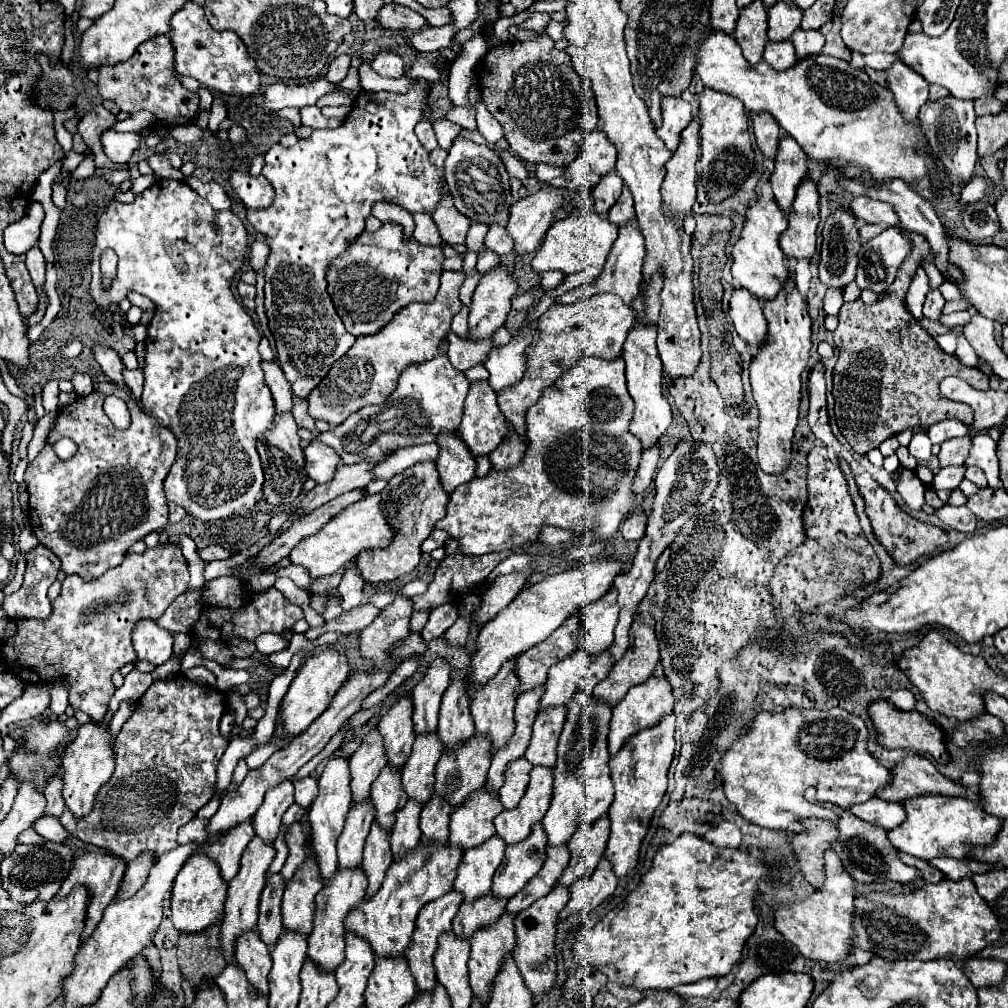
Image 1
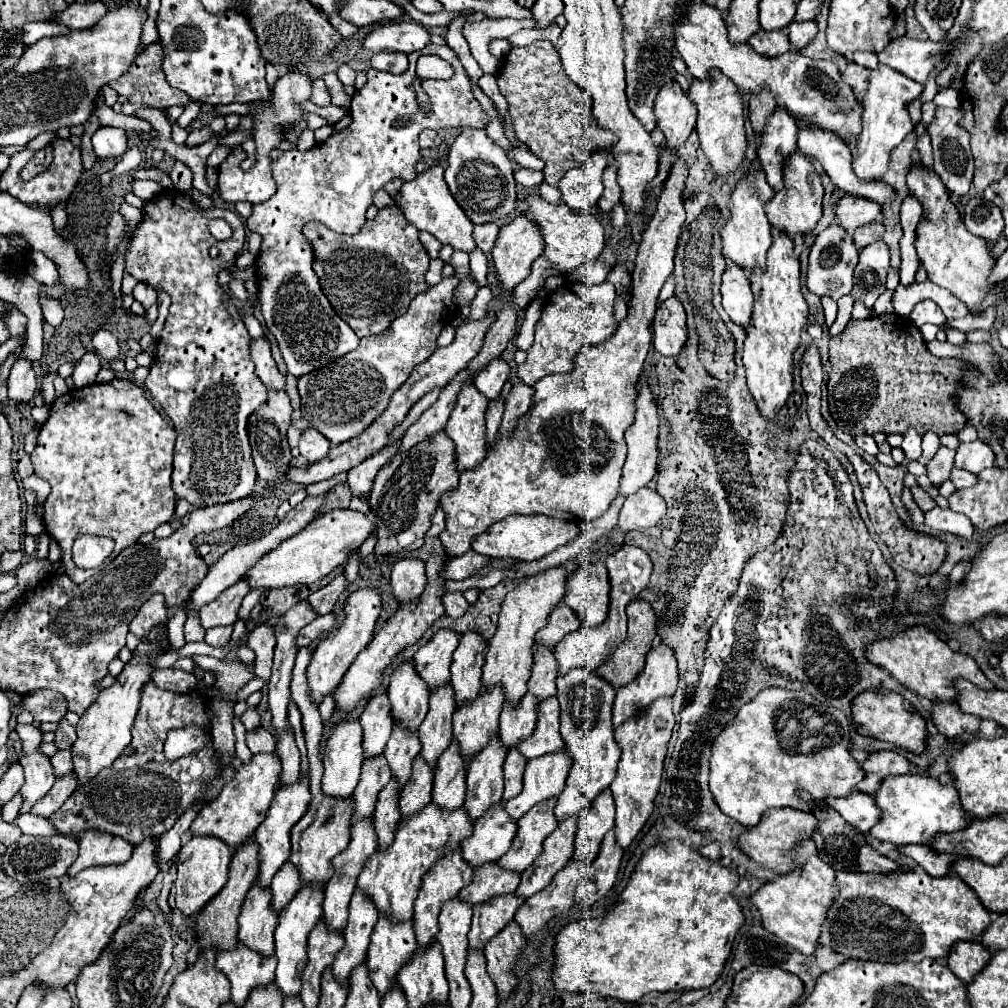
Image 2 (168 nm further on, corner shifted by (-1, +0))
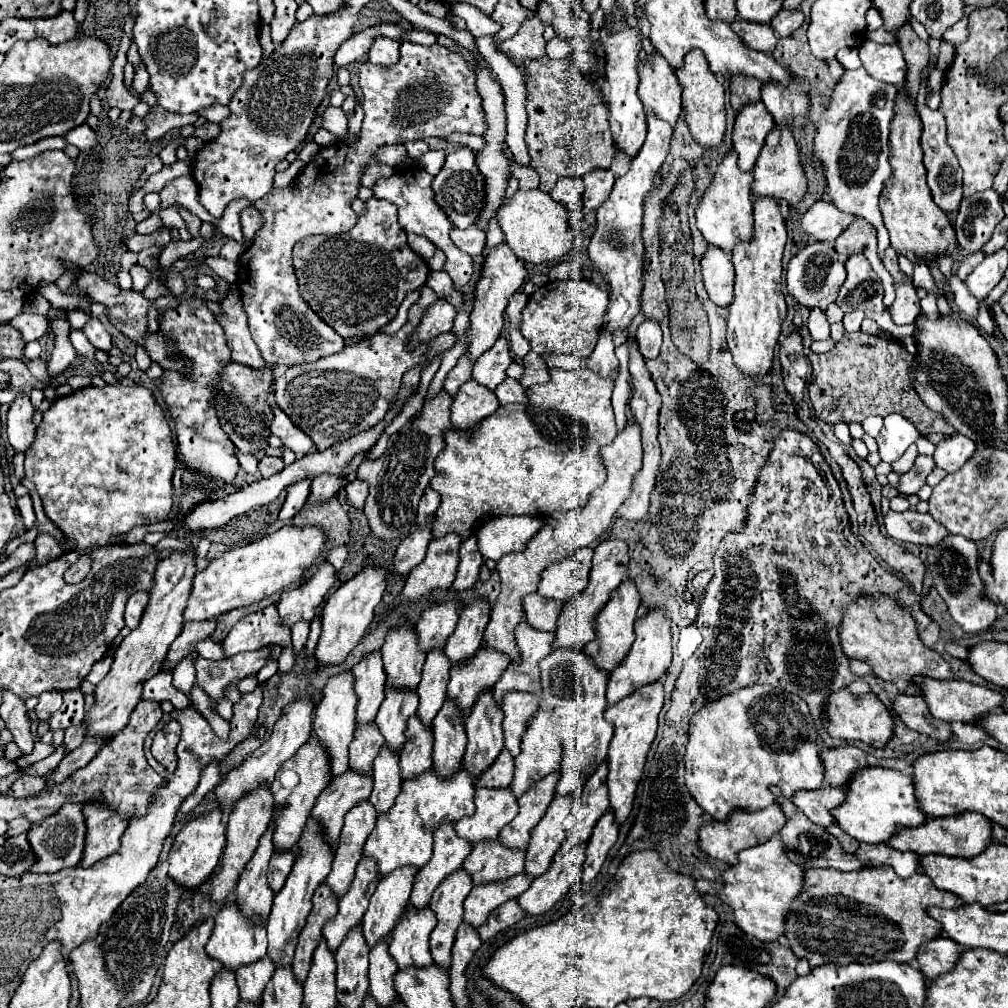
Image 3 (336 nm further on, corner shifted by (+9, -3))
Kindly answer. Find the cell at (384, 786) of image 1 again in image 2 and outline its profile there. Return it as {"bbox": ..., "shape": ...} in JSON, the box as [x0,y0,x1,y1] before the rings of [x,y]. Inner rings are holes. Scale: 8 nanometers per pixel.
{"bbox":[384,726,422,786],"shape":[[[392,726],[390,742],[386,742],[384,756],[388,760],[392,776],[400,782],[400,786],[404,786],[410,778],[412,760],[418,754],[418,750],[422,748],[422,744],[420,746],[418,744],[420,744],[418,732],[406,734],[406,730],[398,730],[398,726]]]}

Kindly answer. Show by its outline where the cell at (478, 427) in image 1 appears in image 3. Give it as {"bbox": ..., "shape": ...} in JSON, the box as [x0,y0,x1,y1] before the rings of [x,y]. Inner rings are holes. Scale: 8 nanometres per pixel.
{"bbox":[472,337,512,391],"shape":[[[500,337],[492,345],[492,349],[488,349],[486,353],[482,353],[476,359],[472,377],[474,377],[474,381],[484,385],[486,389],[494,391],[506,379],[506,369],[510,363],[512,363],[512,357],[510,357],[508,341],[504,337]]]}

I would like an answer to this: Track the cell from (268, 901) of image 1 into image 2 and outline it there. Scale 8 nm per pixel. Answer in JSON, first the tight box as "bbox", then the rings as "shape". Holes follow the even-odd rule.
{"bbox":[270,862,302,912],"shape":[[[290,862],[282,864],[282,868],[278,870],[278,874],[274,874],[270,890],[274,894],[272,904],[276,912],[282,912],[284,906],[294,898],[294,894],[302,888],[302,878],[298,878],[298,870],[294,870],[294,866],[290,866]]]}

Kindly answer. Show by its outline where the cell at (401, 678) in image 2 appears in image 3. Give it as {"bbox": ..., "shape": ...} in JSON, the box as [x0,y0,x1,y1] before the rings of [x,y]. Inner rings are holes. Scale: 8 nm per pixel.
{"bbox":[382,627,426,691],"shape":[[[400,627],[386,635],[382,647],[382,661],[386,671],[386,685],[400,691],[416,691],[422,675],[426,655],[416,645],[416,633]]]}

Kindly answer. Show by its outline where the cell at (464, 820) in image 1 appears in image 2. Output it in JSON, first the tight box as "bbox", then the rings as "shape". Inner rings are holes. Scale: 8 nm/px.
{"bbox":[466,736,506,818],"shape":[[[500,736],[490,738],[488,746],[482,748],[468,762],[468,792],[466,792],[466,810],[472,818],[480,818],[488,806],[502,800],[504,778],[502,764],[506,758],[506,746],[502,746]]]}

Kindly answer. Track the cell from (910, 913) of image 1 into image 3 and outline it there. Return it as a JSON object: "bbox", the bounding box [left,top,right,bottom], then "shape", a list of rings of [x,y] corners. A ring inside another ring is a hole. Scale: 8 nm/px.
{"bbox":[786,865,962,981],"shape":[[[886,865],[864,867],[850,873],[836,869],[808,869],[806,891],[792,903],[786,939],[792,951],[798,957],[808,959],[812,967],[824,963],[908,963],[916,959],[920,949],[920,971],[926,979],[934,981],[952,971],[962,949],[956,941],[940,937],[940,923],[928,915],[928,907],[958,909],[962,907],[962,901],[950,891],[936,889],[926,873],[902,879]]]}

